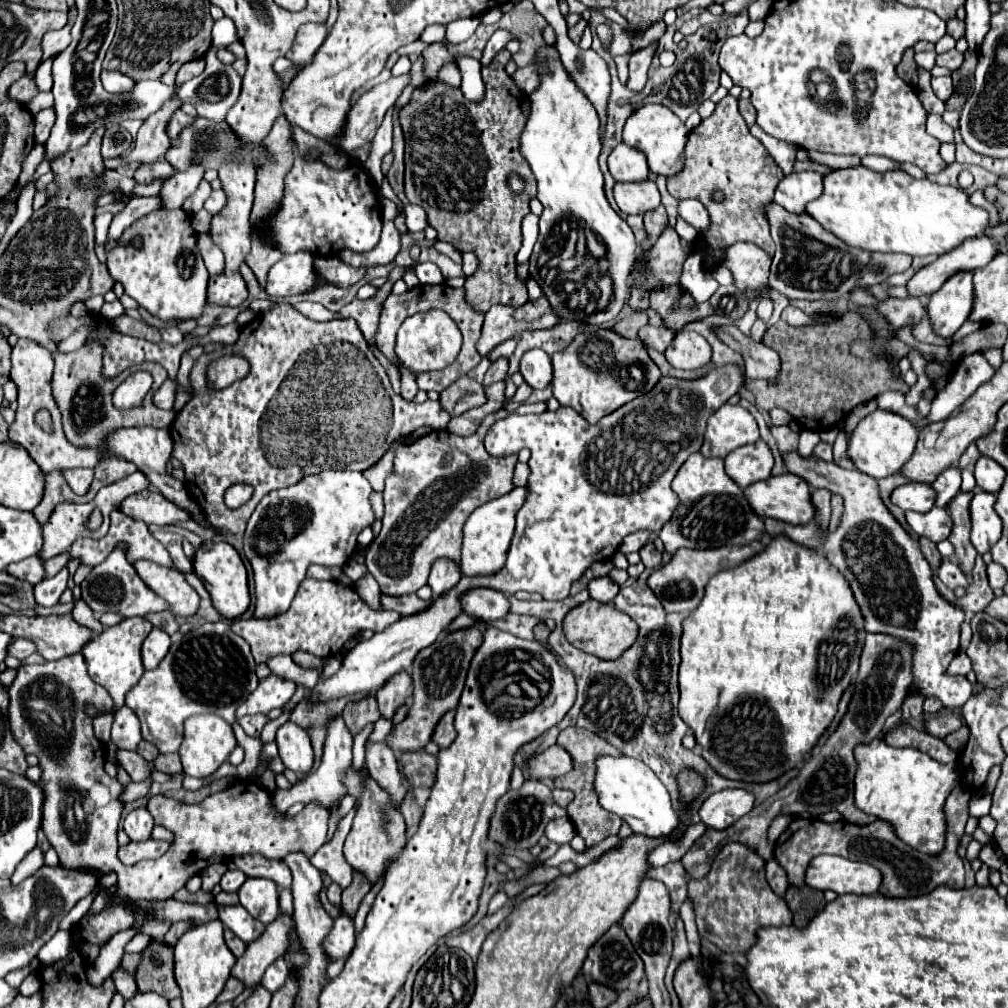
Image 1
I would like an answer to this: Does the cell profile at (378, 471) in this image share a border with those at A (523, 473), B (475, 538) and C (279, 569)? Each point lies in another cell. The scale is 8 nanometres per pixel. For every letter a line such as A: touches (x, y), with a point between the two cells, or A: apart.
A: apart
B: apart
C: touches (368, 481)

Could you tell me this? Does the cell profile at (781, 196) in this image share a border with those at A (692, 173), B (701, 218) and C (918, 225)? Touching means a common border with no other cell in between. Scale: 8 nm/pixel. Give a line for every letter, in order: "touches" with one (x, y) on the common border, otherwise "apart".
A: touches (776, 186)
B: apart
C: touches (817, 197)

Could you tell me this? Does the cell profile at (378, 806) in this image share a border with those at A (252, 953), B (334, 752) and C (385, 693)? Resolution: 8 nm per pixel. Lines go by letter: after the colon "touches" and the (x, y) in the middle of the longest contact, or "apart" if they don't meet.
A: apart
B: touches (342, 779)
C: apart

